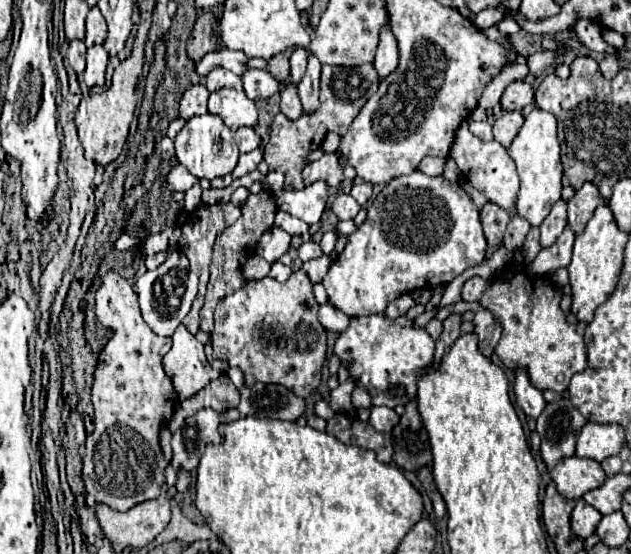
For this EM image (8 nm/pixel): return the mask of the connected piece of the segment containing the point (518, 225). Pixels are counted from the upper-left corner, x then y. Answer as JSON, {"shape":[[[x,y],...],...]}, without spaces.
{"shape":[[[512,215],[510,223],[508,223],[508,229],[506,229],[506,235],[504,235],[504,247],[508,251],[518,249],[524,243],[528,231],[530,231],[530,223],[520,215]]]}

